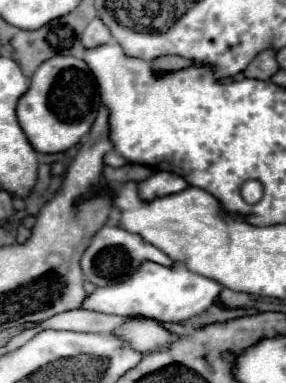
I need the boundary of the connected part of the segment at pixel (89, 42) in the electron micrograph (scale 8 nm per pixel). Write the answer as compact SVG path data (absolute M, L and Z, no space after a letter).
M94 18L94 20L86 26L86 30L84 30L84 34L82 34L82 46L84 46L84 48L96 48L96 46L100 46L100 44L110 44L110 42L112 42L110 30L102 24L100 18Z

